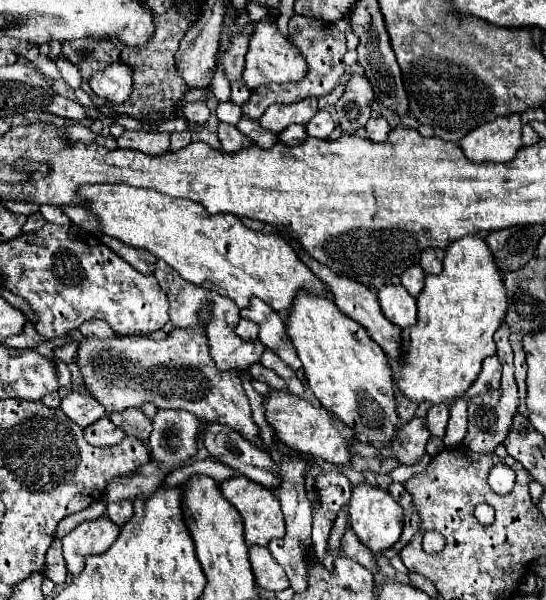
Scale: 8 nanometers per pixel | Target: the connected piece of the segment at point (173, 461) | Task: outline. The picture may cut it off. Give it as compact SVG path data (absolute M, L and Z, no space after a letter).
M161 409L153 417L153 431L149 437L149 447L151 447L151 461L141 465L133 475L127 477L117 477L105 485L105 491L101 493L103 501L135 501L137 495L149 495L155 489L161 487L163 479L181 465L183 461L191 459L197 449L199 449L199 435L203 433L203 421L197 419L193 413L183 411L183 409Z

